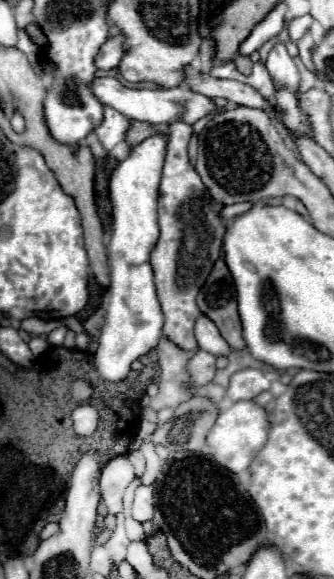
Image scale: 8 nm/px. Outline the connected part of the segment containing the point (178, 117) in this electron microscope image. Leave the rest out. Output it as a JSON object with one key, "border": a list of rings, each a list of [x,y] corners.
{"border":[[[98,77],[92,83],[92,91],[102,105],[110,105],[116,111],[120,111],[122,115],[126,115],[128,119],[144,121],[144,123],[150,123],[150,125],[166,125],[170,121],[186,121],[186,123],[192,125],[194,121],[202,119],[204,115],[208,115],[216,109],[216,105],[212,105],[212,101],[208,97],[204,97],[200,93],[194,93],[186,87],[176,87],[176,89],[128,89],[116,77]]]}

